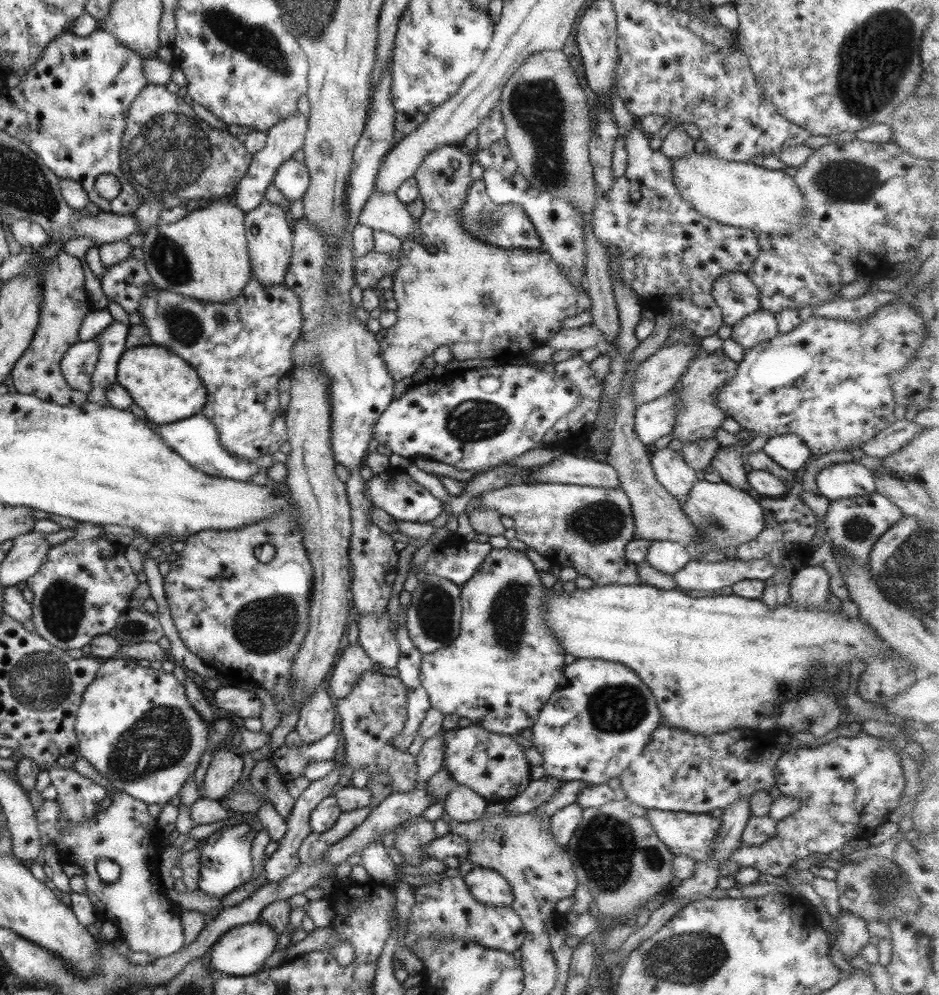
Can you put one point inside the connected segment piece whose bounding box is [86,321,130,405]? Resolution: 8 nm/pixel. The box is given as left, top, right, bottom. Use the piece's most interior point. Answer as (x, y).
(111, 339)

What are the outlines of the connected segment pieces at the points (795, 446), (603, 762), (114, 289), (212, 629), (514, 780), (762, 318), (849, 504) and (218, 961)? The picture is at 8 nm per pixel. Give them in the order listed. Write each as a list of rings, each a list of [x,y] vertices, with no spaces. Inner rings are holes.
[[[789,433],[768,438],[762,451],[780,467],[798,474],[810,460],[809,449],[799,436]]]
[[[575,659],[564,666],[563,676],[565,683],[555,689],[543,708],[540,708],[536,723],[531,727],[533,748],[541,754],[544,774],[551,778],[564,780],[565,783],[605,783],[630,765],[660,723],[661,715],[656,700],[633,671],[618,663],[600,659]]]
[[[130,256],[107,268],[99,282],[106,299],[117,302],[127,314],[137,310],[140,296],[145,289],[157,289],[152,284],[143,260]]]
[[[279,511],[277,515],[273,515],[271,518],[265,518],[265,521],[247,525],[247,527],[231,529],[229,531],[205,530],[188,536],[183,539],[183,542],[185,547],[178,553],[177,559],[171,563],[171,568],[163,579],[165,599],[170,617],[172,618],[174,627],[177,629],[178,637],[185,645],[187,651],[197,656],[210,668],[217,670],[220,675],[229,679],[232,684],[250,683],[265,688],[273,702],[277,705],[277,702],[280,702],[280,700],[283,700],[292,692],[291,660],[295,657],[295,653],[299,651],[299,645],[303,642],[308,629],[309,596],[312,590],[313,569],[307,558],[305,548],[303,548],[298,526],[295,526],[291,518],[287,517],[287,513]],[[263,544],[269,544],[275,549],[272,560],[267,564],[258,562],[253,555],[253,549]]]
[[[480,726],[454,727],[443,733],[442,767],[451,775],[455,785],[466,786],[489,803],[509,802],[515,796],[521,794],[531,782],[528,774],[529,764],[525,758],[524,748],[510,736],[493,734]]]
[[[763,309],[743,316],[743,319],[731,326],[731,330],[731,340],[737,342],[744,350],[753,347],[754,344],[771,340],[771,337],[778,336],[779,333],[774,314]]]
[[[873,492],[865,496],[840,498],[830,501],[825,514],[824,525],[827,528],[825,538],[832,544],[834,558],[845,558],[859,566],[868,566],[871,546],[893,524],[903,517],[899,508],[887,497]]]
[[[253,920],[228,929],[210,946],[210,963],[218,975],[247,976],[263,970],[263,962],[273,954],[276,936],[270,924],[262,920]]]

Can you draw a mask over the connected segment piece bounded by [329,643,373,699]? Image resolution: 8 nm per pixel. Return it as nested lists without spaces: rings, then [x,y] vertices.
[[[358,643],[347,646],[331,669],[331,676],[329,676],[331,696],[335,699],[347,696],[359,677],[364,672],[372,671],[372,667],[371,660],[358,646]]]

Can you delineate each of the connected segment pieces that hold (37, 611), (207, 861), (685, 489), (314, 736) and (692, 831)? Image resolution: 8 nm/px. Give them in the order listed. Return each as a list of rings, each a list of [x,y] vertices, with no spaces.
[[[76,522],[71,531],[74,534],[72,538],[51,546],[42,567],[25,581],[27,589],[33,593],[30,620],[34,632],[51,646],[63,651],[81,649],[94,636],[107,634],[113,629],[117,619],[129,609],[131,593],[139,584],[136,575],[123,558],[123,543],[103,538],[101,525]]]
[[[247,824],[223,826],[209,834],[201,846],[197,846],[200,864],[197,886],[201,892],[222,898],[251,879],[250,846],[255,833]]]
[[[667,446],[656,449],[650,461],[656,481],[678,502],[684,502],[699,477],[683,462],[680,451],[671,451]]]
[[[322,689],[315,691],[308,701],[299,707],[298,721],[294,731],[300,736],[304,746],[314,746],[323,735],[333,728],[335,701]]]
[[[646,809],[646,819],[655,836],[675,855],[685,855],[695,863],[705,860],[710,855],[710,844],[716,835],[719,819],[710,817],[708,813],[691,814],[688,812],[659,811]]]

